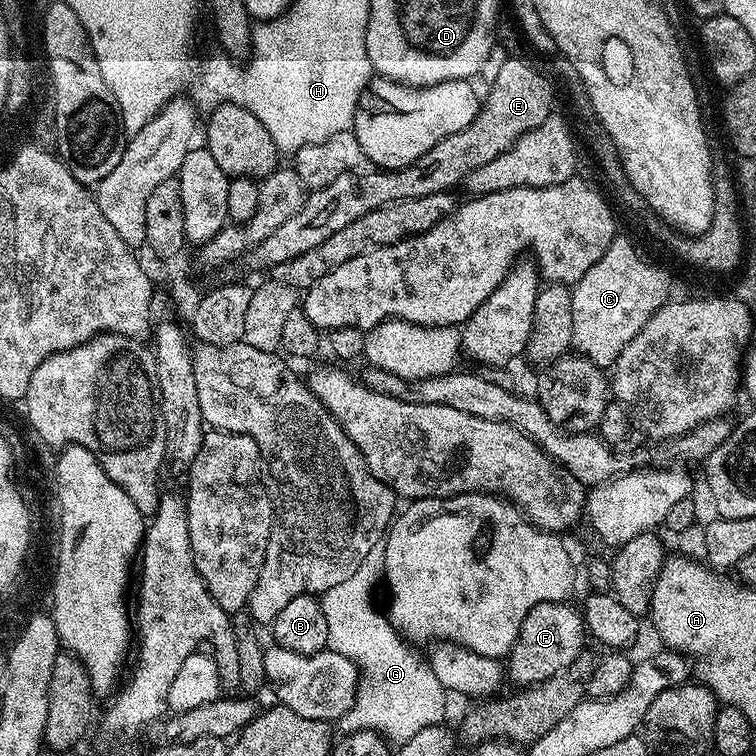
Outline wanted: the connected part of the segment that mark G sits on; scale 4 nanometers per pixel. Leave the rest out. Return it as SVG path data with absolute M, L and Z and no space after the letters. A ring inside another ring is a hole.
M386 539L370 544L370 551L362 562L358 562L358 570L346 578L346 582L338 582L330 590L319 597L322 614L326 614L326 630L328 631L328 648L342 654L359 669L359 684L356 688L356 698L349 710L338 721L339 727L344 727L345 733L377 732L388 741L389 745L399 746L408 743L414 734L427 728L435 729L436 724L444 720L448 712L449 693L443 684L431 672L429 665L419 660L411 652L403 636L392 627L392 621L383 611L376 609L376 587L381 587L384 580L384 559L386 558Z

